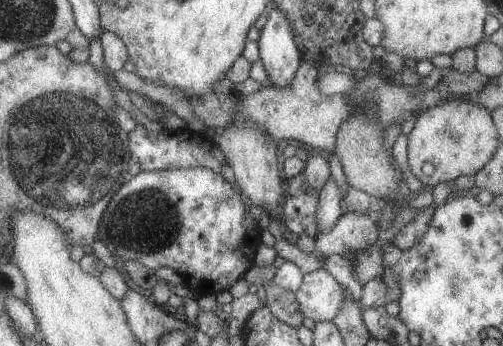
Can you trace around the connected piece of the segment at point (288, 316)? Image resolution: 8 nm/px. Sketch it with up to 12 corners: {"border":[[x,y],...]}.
{"border":[[265,287],[265,305],[284,324],[297,329],[302,315],[295,293]]}

